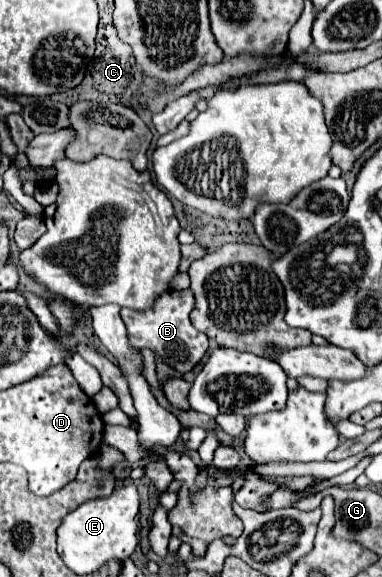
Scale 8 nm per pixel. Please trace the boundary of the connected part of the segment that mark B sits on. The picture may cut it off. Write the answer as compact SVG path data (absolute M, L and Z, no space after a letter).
M164 291L156 303L146 311L134 311L124 309L124 323L128 329L128 343L130 347L142 349L148 347L150 351L156 351L170 367L174 367L180 373L188 373L206 353L208 349L208 337L190 323L190 311L192 311L192 291Z

